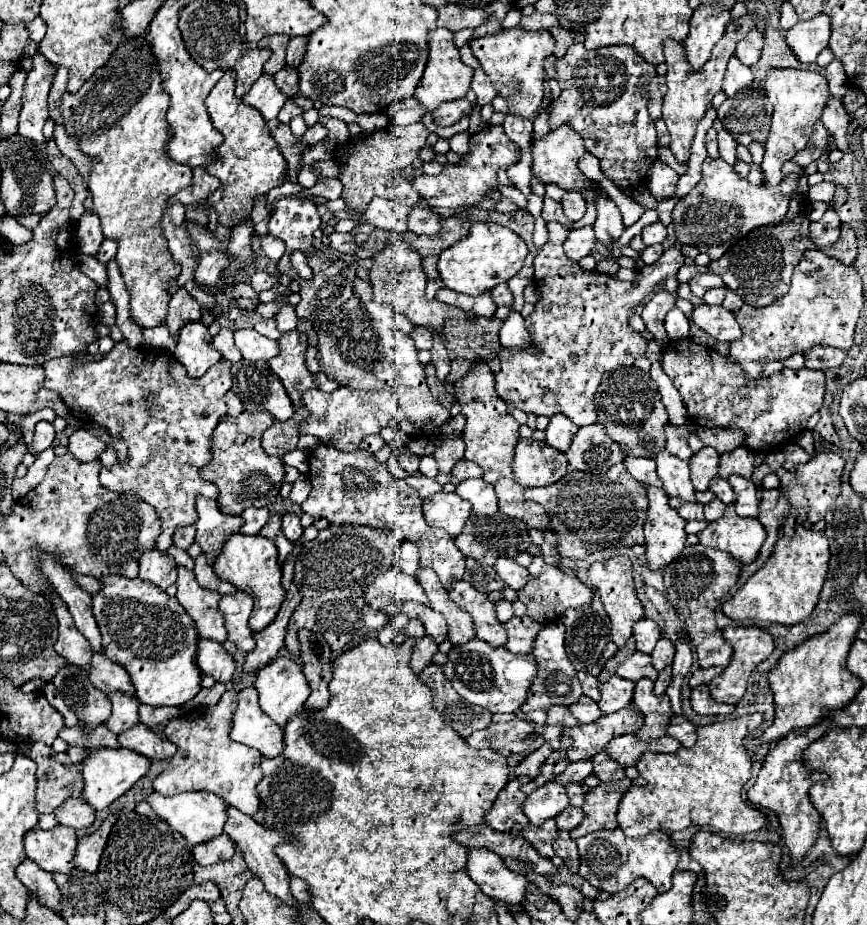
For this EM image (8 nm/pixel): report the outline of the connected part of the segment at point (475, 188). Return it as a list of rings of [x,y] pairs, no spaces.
[[[487,124],[481,132],[471,134],[469,138],[469,152],[461,156],[457,164],[445,164],[439,176],[415,176],[413,186],[419,192],[421,200],[425,200],[431,208],[463,208],[473,206],[487,198],[489,192],[497,190],[497,170],[507,168],[519,160],[521,148],[511,142],[503,130],[503,126]]]

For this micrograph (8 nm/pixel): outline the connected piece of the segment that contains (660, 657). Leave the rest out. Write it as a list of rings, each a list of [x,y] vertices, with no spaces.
[[[659,638],[651,658],[653,658],[653,668],[655,670],[661,670],[669,664],[673,664],[673,656],[675,656],[675,646],[667,640],[667,638]]]

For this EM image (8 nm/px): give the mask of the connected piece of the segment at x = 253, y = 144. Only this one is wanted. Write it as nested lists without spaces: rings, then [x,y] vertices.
[[[225,70],[225,76],[213,86],[209,96],[205,98],[205,106],[209,110],[213,126],[223,134],[221,146],[213,150],[211,162],[205,166],[209,174],[219,178],[221,188],[215,190],[207,198],[207,206],[213,208],[219,216],[219,222],[225,226],[241,224],[249,218],[253,208],[253,198],[257,194],[267,194],[271,188],[283,182],[285,174],[285,158],[277,150],[275,140],[271,138],[267,124],[257,108],[247,106],[241,98],[235,96],[235,70]]]

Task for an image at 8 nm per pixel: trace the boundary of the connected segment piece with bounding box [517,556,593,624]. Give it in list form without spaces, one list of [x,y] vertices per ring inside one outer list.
[[[533,556],[533,562],[531,562],[531,566],[527,570],[529,570],[527,584],[517,594],[519,594],[519,602],[523,602],[527,606],[527,616],[531,616],[537,622],[547,624],[551,620],[557,620],[567,608],[587,606],[593,600],[591,590],[581,580],[569,578],[557,566],[545,564],[543,556]]]

